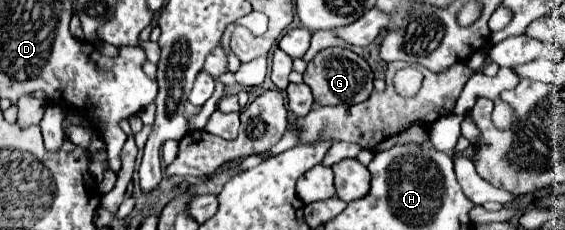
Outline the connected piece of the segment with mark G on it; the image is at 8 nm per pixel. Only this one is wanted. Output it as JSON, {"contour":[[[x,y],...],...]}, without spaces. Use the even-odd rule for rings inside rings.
{"contour":[[[329,47],[309,61],[303,81],[311,87],[317,105],[355,105],[365,101],[373,91],[373,71],[367,61],[347,47]]]}

